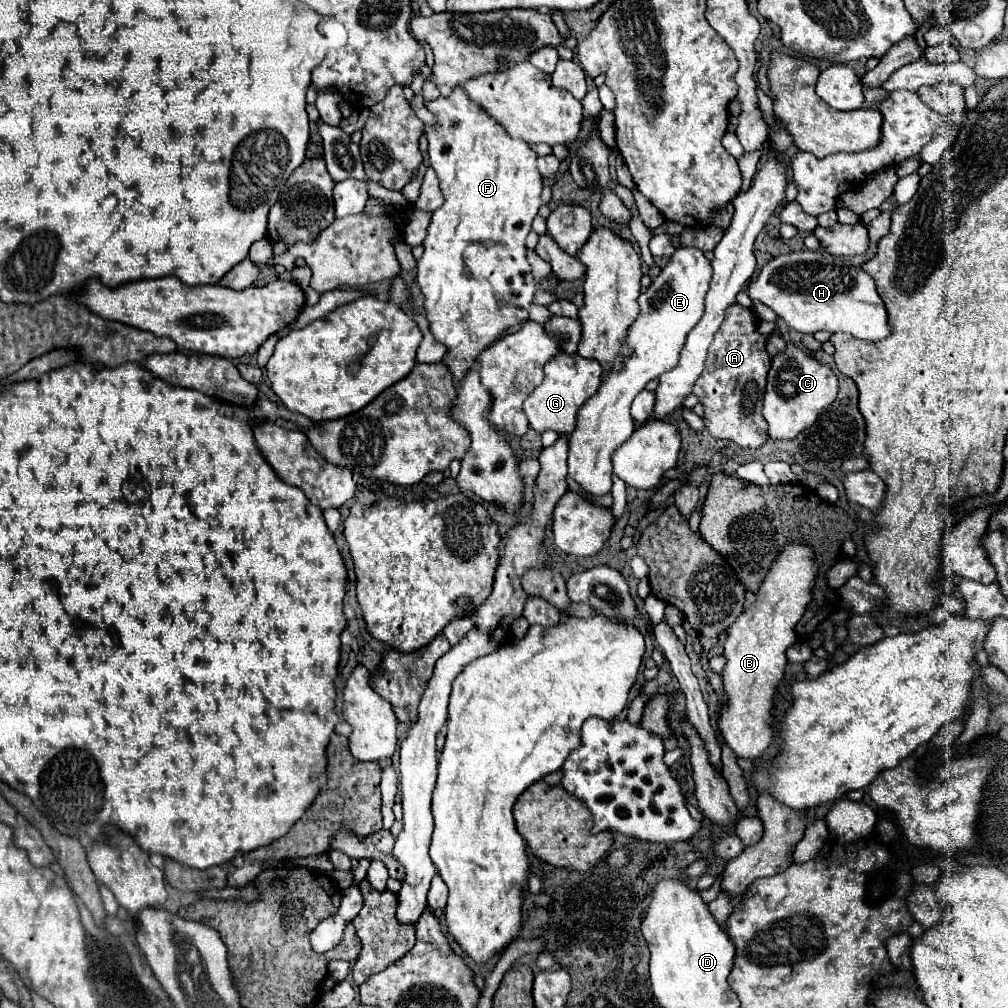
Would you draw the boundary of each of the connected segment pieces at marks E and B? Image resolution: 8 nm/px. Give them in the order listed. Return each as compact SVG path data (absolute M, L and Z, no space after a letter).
M677 247L675 253L671 255L669 263L661 269L661 273L653 279L653 283L645 291L641 291L641 295L639 295L641 313L635 319L635 323L631 325L629 337L627 337L627 345L633 349L633 357L629 357L629 361L625 361L623 371L611 371L603 379L599 391L581 407L581 411L577 415L577 427L575 427L575 431L569 439L569 475L587 493L607 495L611 491L611 475L613 475L611 455L635 431L633 419L629 415L631 401L651 379L661 377L665 371L671 371L673 365L677 365L679 351L685 345L687 333L703 317L703 301L705 301L705 295L707 295L707 289L709 289L709 281L711 281L711 261L705 257L705 253L697 247Z
M789 541L789 545L785 545L785 549L777 555L777 561L773 561L773 569L765 575L761 589L755 593L755 603L745 609L727 631L727 665L721 675L729 705L721 705L717 725L721 737L737 757L757 759L773 741L773 729L769 725L773 721L773 693L777 683L783 679L787 663L785 651L797 641L795 625L811 603L815 577L817 561L813 561L813 545L797 545L797 541Z

